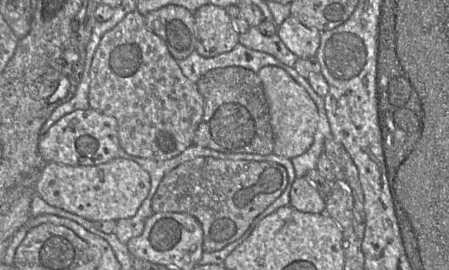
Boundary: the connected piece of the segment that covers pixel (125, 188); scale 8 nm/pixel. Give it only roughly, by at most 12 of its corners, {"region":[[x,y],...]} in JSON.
{"region":[[133,160],[45,163],[35,190],[90,221],[131,218],[151,187]]}

